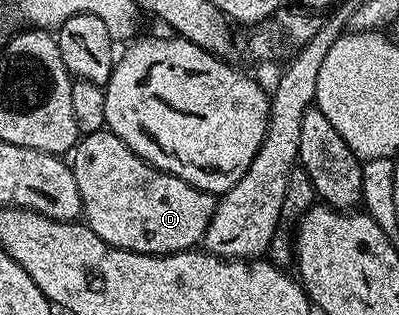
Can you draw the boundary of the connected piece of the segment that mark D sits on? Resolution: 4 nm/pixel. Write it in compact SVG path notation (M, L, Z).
M109 129L85 134L72 150L84 224L106 245L137 253L185 253L205 238L216 197L140 159Z

